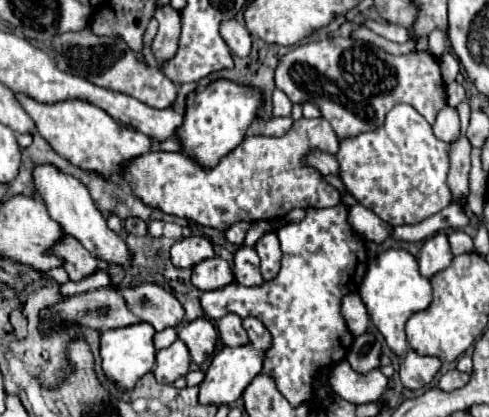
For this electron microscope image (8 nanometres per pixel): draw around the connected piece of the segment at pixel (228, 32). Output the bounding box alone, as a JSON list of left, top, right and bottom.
[220,19,252,57]

